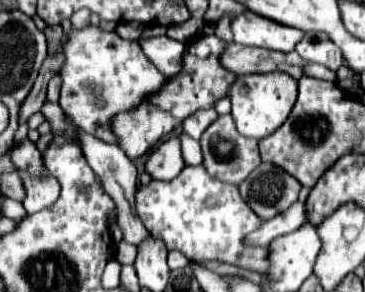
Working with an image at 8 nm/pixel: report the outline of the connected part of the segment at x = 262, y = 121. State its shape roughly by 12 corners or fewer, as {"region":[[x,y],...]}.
{"region":[[288,73],[238,75],[230,85],[238,133],[262,139],[290,115]]}

